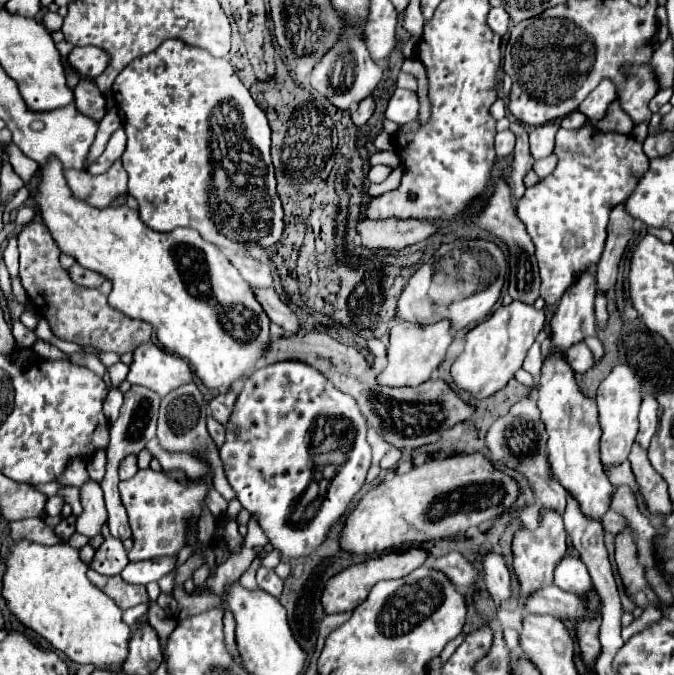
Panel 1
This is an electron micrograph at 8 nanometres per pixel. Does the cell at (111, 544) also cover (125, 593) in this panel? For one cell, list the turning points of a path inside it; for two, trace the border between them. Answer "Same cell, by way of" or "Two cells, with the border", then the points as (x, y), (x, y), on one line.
Two cells, with the border (89, 569), (95, 570), (96, 572), (108, 576), (121, 575)

